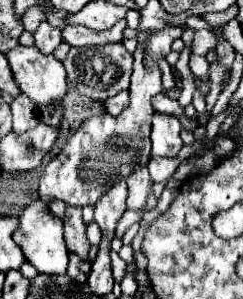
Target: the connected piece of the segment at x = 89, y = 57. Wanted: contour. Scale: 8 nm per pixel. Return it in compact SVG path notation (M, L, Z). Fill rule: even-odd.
M107 43L107 45L95 45L95 47L71 47L63 65L67 69L67 81L73 87L77 87L81 95L97 97L105 101L107 97L113 97L119 91L129 89L133 55L121 43Z

